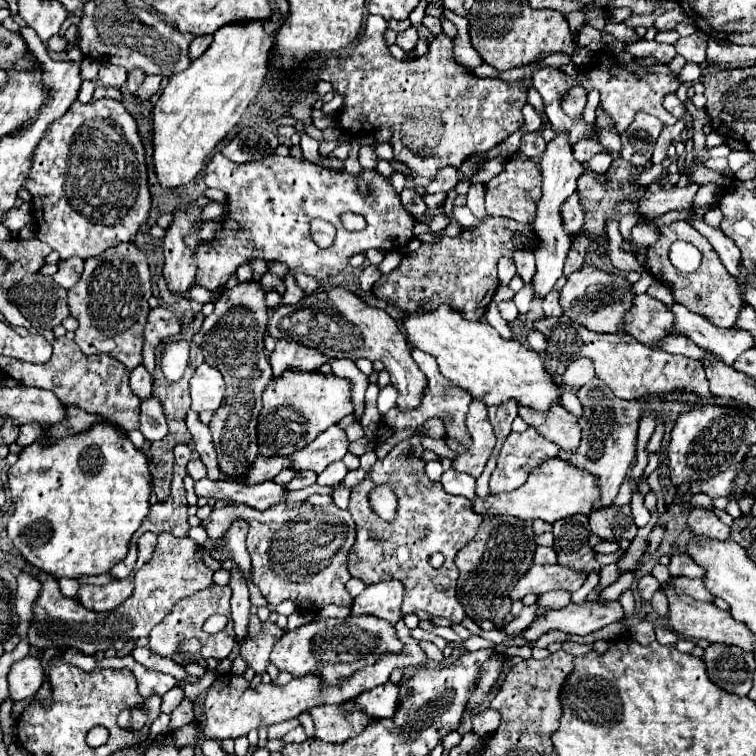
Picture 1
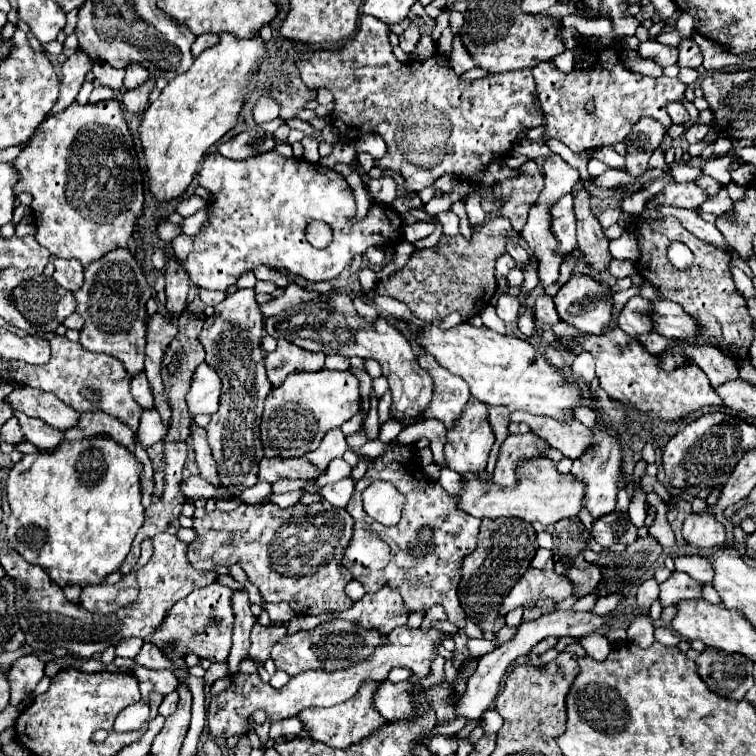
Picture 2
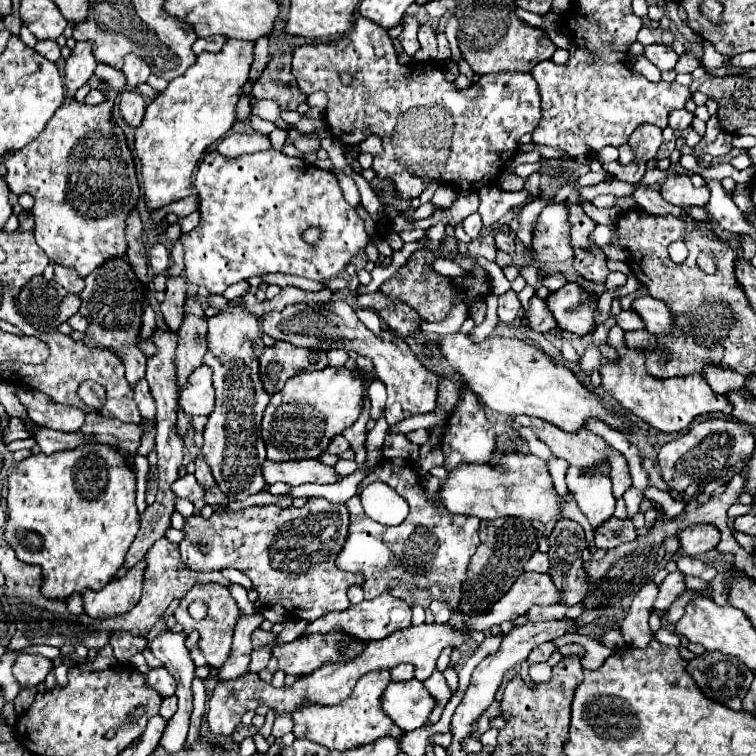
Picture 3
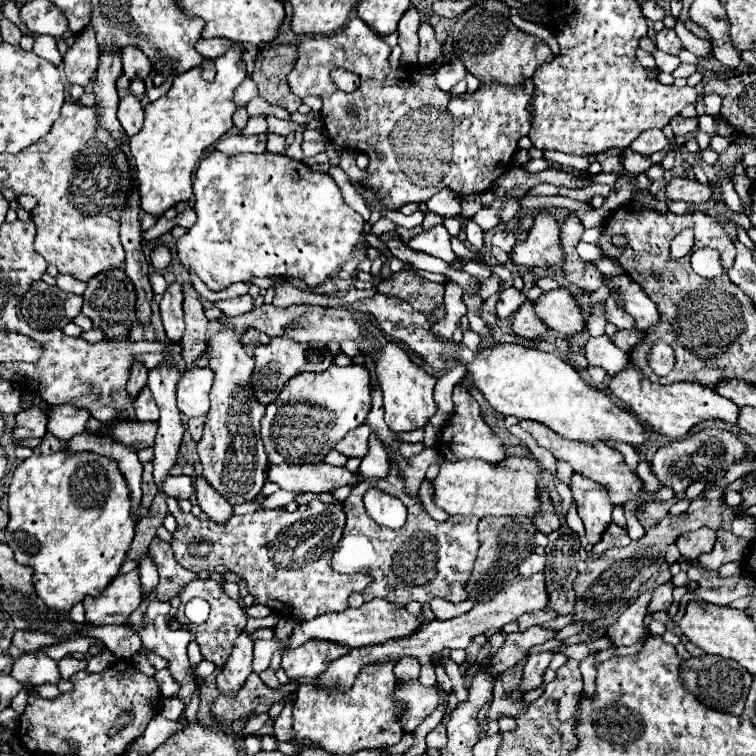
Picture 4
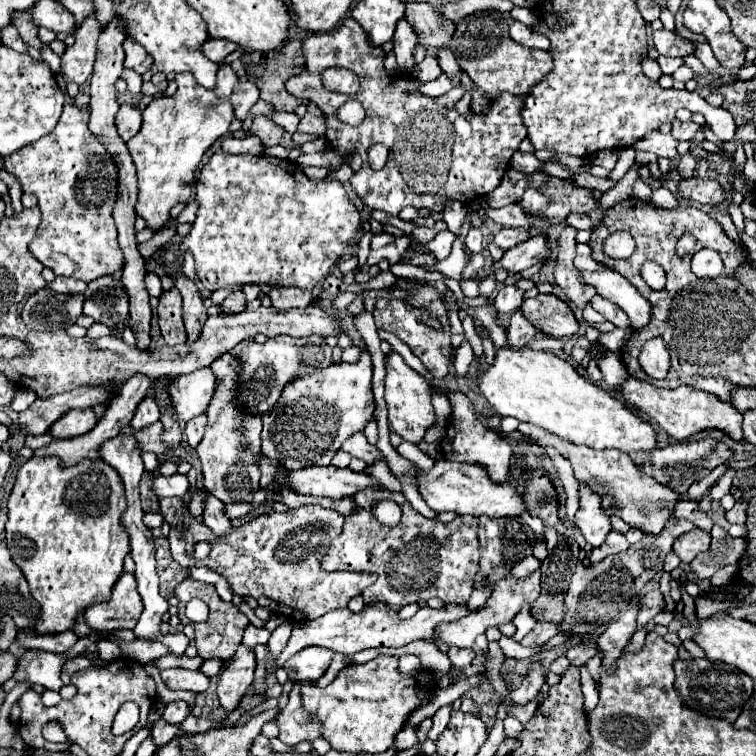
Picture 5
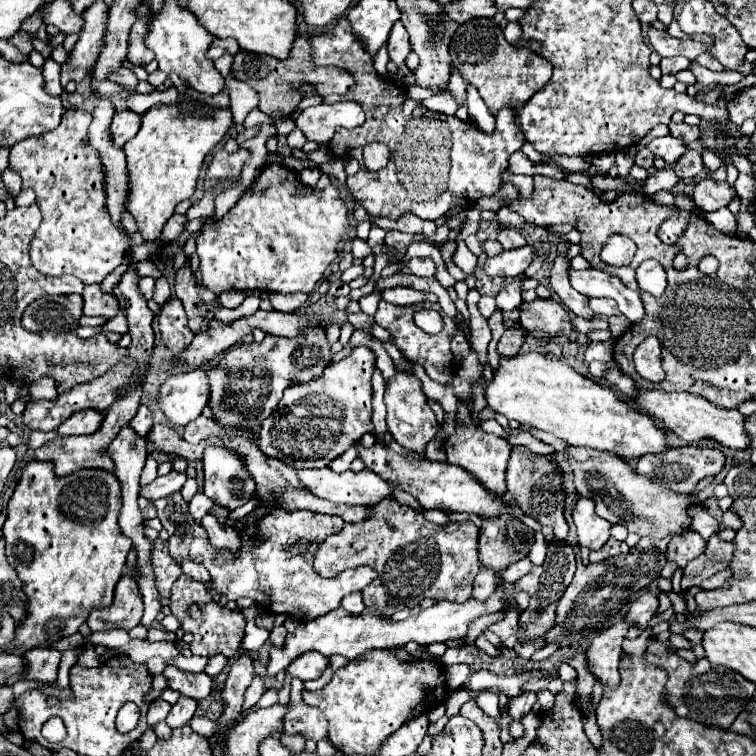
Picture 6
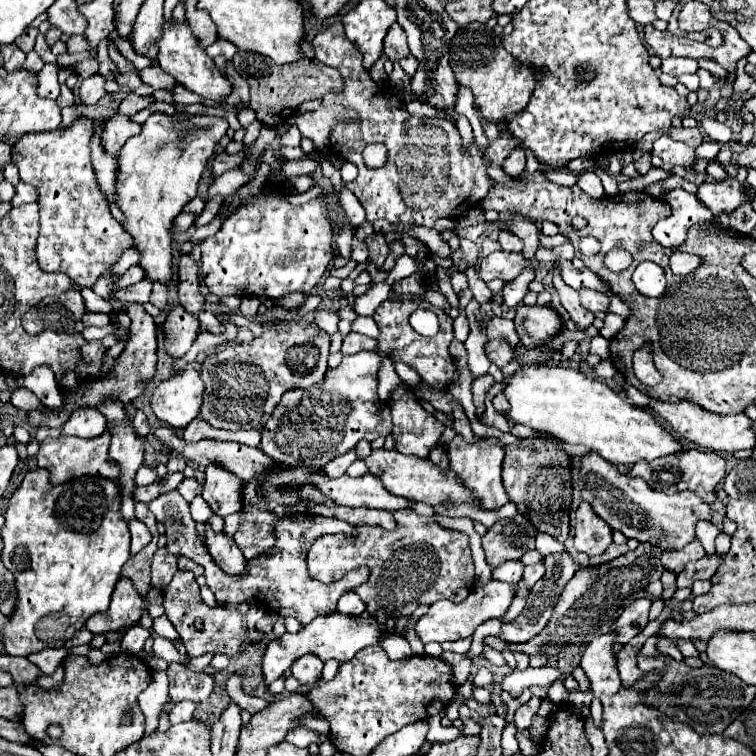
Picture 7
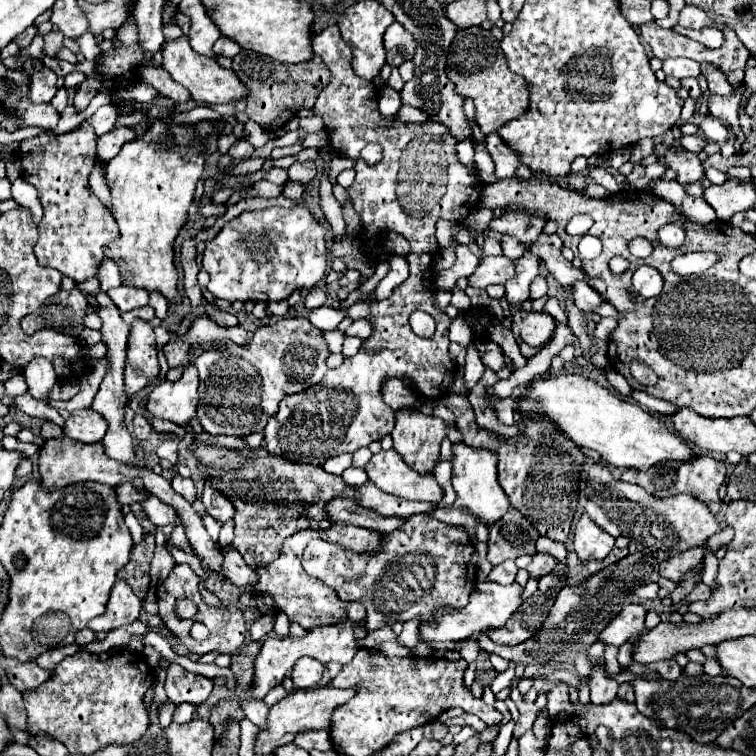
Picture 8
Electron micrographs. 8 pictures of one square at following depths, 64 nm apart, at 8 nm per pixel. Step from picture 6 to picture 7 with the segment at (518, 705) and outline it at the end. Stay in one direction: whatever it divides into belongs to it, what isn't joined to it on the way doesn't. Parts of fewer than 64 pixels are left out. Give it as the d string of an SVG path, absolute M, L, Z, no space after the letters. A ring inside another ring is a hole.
M532 696L532 698L530 698L530 702L522 704L522 706L516 710L516 714L514 714L516 730L520 730L520 732L522 732L522 730L528 730L528 728L532 726L532 718L534 718L534 714L536 714L538 706L540 706L540 698Z

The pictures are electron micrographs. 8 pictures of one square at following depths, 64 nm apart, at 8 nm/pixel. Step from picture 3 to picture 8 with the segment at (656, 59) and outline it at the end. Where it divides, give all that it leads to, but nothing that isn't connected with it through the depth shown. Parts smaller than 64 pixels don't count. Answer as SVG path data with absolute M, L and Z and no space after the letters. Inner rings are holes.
M668 58L664 60L662 70L666 76L674 76L674 78L698 78L700 76L700 64L688 58Z

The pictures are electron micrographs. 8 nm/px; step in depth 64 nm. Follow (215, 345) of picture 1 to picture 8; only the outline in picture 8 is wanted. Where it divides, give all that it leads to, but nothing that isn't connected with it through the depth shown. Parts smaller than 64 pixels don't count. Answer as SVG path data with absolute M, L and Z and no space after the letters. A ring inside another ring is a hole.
M210 482L208 486L204 488L204 496L202 496L202 502L206 506L206 512L216 518L220 524L228 522L234 518L234 506L232 502L228 502L228 498L222 498L222 494L216 494L216 490L210 488Z

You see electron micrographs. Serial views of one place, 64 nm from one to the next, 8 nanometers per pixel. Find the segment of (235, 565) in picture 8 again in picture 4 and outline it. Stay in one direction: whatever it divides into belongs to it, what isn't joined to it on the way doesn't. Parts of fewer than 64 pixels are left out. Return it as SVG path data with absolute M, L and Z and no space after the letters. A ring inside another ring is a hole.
M202 478L196 480L198 484L198 504L202 512L216 524L226 524L232 516L232 506L226 502L226 498L220 498L216 490L212 490Z

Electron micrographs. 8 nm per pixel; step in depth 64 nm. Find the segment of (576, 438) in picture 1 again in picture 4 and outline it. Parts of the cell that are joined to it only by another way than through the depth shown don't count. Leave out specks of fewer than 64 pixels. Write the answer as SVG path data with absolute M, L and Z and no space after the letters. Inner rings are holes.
M520 420L520 426L532 434L532 438L542 446L542 448L548 448L556 458L560 460L566 460L572 464L574 472L598 482L600 486L606 488L608 492L608 498L612 502L612 506L622 506L628 502L628 500L636 500L636 512L646 504L646 502L664 502L664 500L672 500L674 498L674 492L668 488L668 486L662 486L660 490L656 492L646 492L642 494L642 480L628 468L628 464L624 462L624 456L616 450L616 448L610 448L610 446L604 446L604 442L600 442L600 446L584 446L580 442L572 442L572 440L566 440L566 438L560 438L556 432L548 430L546 426L540 426L538 422L528 422L528 420Z

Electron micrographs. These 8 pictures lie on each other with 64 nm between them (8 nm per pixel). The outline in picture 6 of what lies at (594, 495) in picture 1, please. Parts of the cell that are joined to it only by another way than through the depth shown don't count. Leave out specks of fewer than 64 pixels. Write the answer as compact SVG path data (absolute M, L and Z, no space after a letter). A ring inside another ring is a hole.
M356 444L356 448L358 448L358 456L366 462L366 466L372 472L382 476L386 482L398 486L400 490L412 494L424 508L440 508L440 510L448 508L454 512L470 512L470 514L486 514L486 516L498 516L506 512L502 498L492 498L488 490L484 490L476 480L470 478L466 470L460 470L458 466L432 462L416 454L400 456L392 452L388 446L380 446L380 444L374 444L372 448L364 448Z

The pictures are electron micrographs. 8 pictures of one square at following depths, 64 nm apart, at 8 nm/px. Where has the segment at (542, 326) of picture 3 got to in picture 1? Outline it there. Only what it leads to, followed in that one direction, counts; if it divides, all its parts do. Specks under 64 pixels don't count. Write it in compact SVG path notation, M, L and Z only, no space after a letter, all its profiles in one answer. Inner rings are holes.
M552 290L552 294L548 294L542 300L542 310L544 310L544 316L546 318L558 318L562 314L560 304L558 304L558 292L556 290Z

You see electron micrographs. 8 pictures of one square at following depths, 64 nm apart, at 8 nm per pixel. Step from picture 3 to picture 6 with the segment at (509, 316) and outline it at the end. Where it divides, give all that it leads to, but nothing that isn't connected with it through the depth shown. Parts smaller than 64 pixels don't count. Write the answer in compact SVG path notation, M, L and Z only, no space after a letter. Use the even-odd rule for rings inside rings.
M522 278L508 282L506 286L502 286L502 290L496 296L498 308L504 310L504 312L510 312L510 310L518 308L522 304L522 296L520 294L522 294Z

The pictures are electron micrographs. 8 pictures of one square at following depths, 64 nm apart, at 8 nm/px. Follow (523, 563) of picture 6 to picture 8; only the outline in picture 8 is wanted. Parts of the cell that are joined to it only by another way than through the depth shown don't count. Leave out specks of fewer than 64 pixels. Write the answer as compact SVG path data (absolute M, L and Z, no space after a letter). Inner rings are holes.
M508 560L508 562L494 566L492 572L488 574L488 580L496 582L496 584L512 584L516 578L516 572L518 572L518 568L516 568L514 560Z

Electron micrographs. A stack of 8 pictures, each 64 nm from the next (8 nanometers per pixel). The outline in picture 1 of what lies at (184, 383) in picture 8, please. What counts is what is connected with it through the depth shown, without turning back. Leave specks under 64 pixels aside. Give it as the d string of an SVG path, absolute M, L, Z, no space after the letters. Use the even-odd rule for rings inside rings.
M200 364L190 380L190 394L192 394L194 412L198 412L198 414L204 410L216 412L224 398L222 374L208 364Z

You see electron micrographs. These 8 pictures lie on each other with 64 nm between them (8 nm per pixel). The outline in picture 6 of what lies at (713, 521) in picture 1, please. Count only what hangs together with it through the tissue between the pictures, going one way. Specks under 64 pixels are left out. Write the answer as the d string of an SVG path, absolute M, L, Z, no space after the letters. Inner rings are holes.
M690 530L684 538L672 538L666 548L666 558L674 562L678 568L684 568L690 560L706 552L706 542L700 538L698 532Z

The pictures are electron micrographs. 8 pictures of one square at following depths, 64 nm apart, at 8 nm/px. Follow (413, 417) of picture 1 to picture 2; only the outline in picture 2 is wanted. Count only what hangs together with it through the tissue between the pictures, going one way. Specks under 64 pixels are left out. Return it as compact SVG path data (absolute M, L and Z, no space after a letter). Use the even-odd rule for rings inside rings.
M430 354L418 356L418 362L424 370L428 370L428 374L432 374L432 380L436 384L434 396L432 396L432 406L422 416L436 418L436 420L444 422L444 426L448 428L460 416L464 402L468 402L468 398L470 398L470 390L460 376L454 376L448 370L444 370Z

